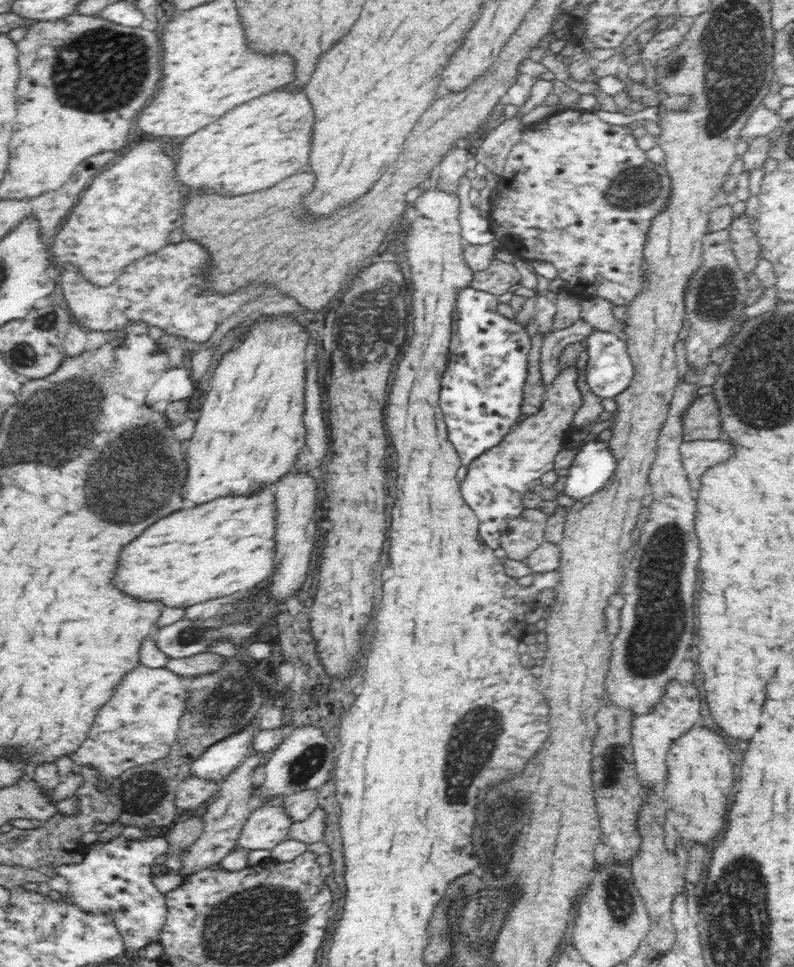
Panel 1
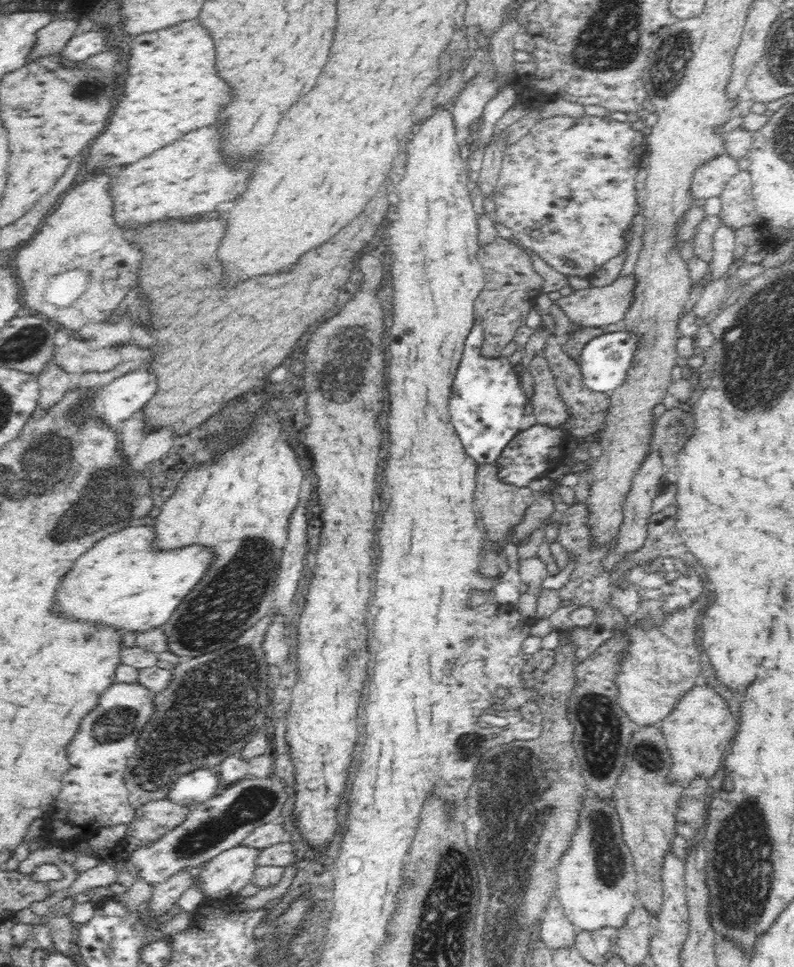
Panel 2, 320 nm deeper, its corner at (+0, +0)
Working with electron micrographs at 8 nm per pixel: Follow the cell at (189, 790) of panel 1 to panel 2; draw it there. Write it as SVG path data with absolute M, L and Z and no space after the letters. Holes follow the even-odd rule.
M167 797L144 803L135 809L132 822L127 824L125 837L112 849L112 854L117 859L127 860L136 848L146 846L176 828L189 810L190 807L174 804Z

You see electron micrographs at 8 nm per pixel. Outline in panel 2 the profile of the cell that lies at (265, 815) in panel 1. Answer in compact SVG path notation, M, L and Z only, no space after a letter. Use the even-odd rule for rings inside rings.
M234 846L210 859L194 878L199 882L203 898L225 900L233 898L249 882L260 850L249 846Z

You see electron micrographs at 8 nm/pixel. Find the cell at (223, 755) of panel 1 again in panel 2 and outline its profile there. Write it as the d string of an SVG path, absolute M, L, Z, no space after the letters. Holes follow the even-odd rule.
M204 768L182 776L166 794L168 800L180 806L191 807L212 798L220 784L217 768Z

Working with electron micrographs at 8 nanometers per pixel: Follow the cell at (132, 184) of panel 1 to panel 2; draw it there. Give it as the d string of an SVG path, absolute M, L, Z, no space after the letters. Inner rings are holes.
M100 174L100 176L94 176L90 180L86 180L84 184L68 190L68 194L60 200L60 204L56 207L40 225L38 232L20 247L18 254L16 254L16 262L14 262L14 273L16 274L19 286L21 287L21 300L26 303L26 306L34 312L38 312L42 317L48 320L52 320L53 323L62 324L64 328L68 330L79 330L86 324L102 324L107 320L107 317L118 307L123 298L126 298L126 294L130 292L133 287L136 278L137 271L140 270L140 260L138 256L142 256L142 252L138 252L138 248L134 248L126 238L124 238L124 228L120 228L116 222L114 222L114 216L112 216L112 198L108 196L108 184L110 184L110 176L108 174Z

